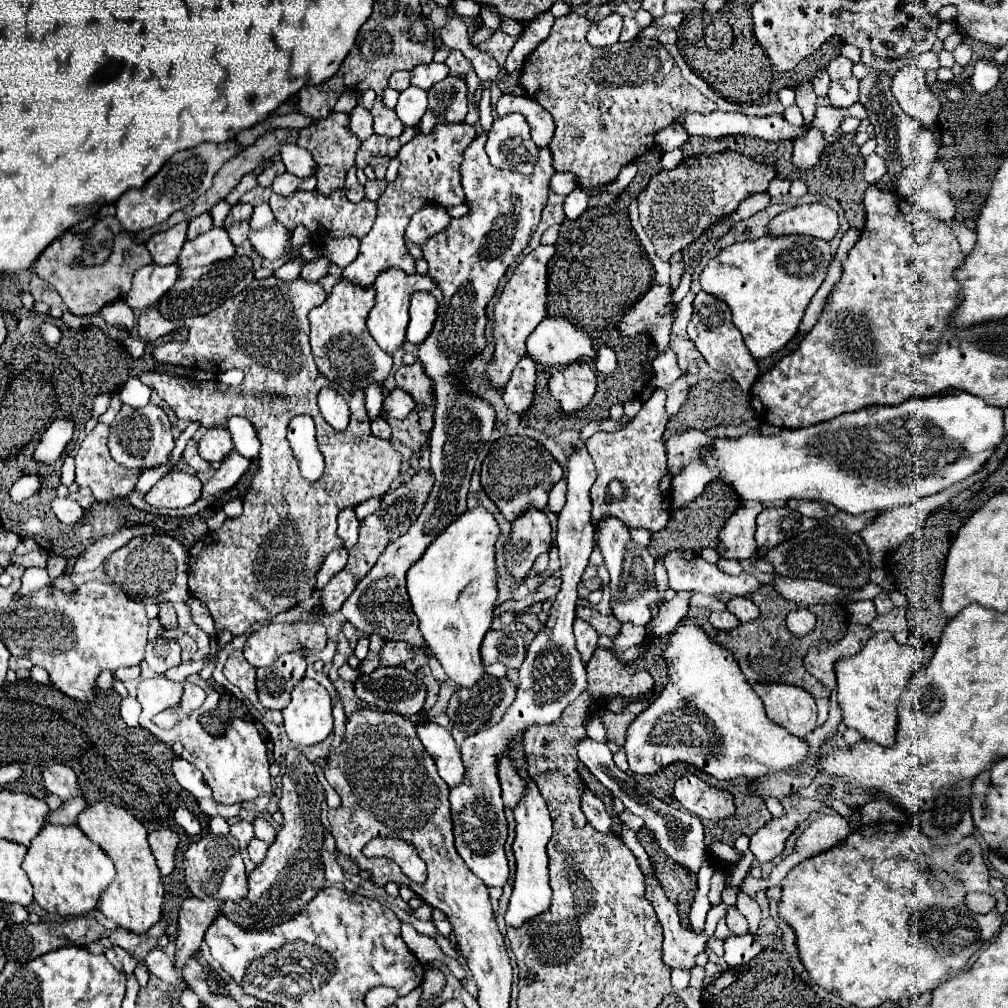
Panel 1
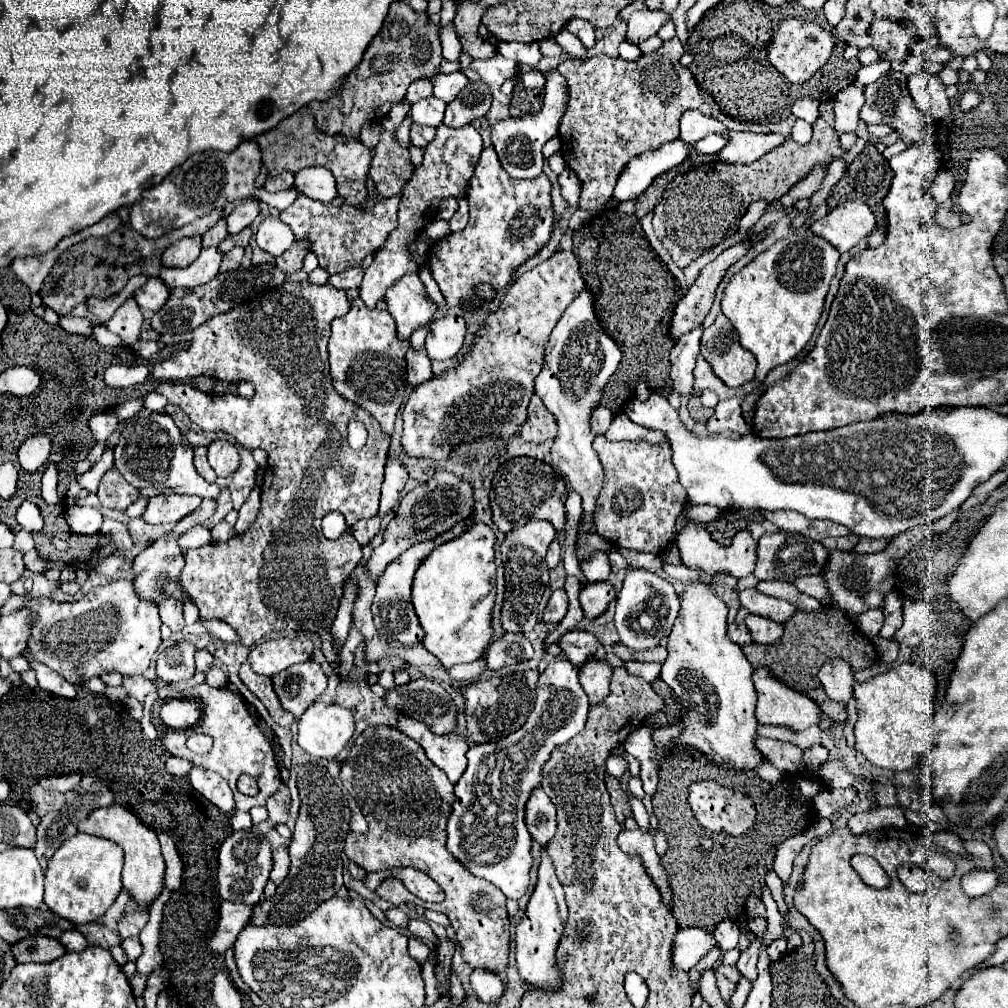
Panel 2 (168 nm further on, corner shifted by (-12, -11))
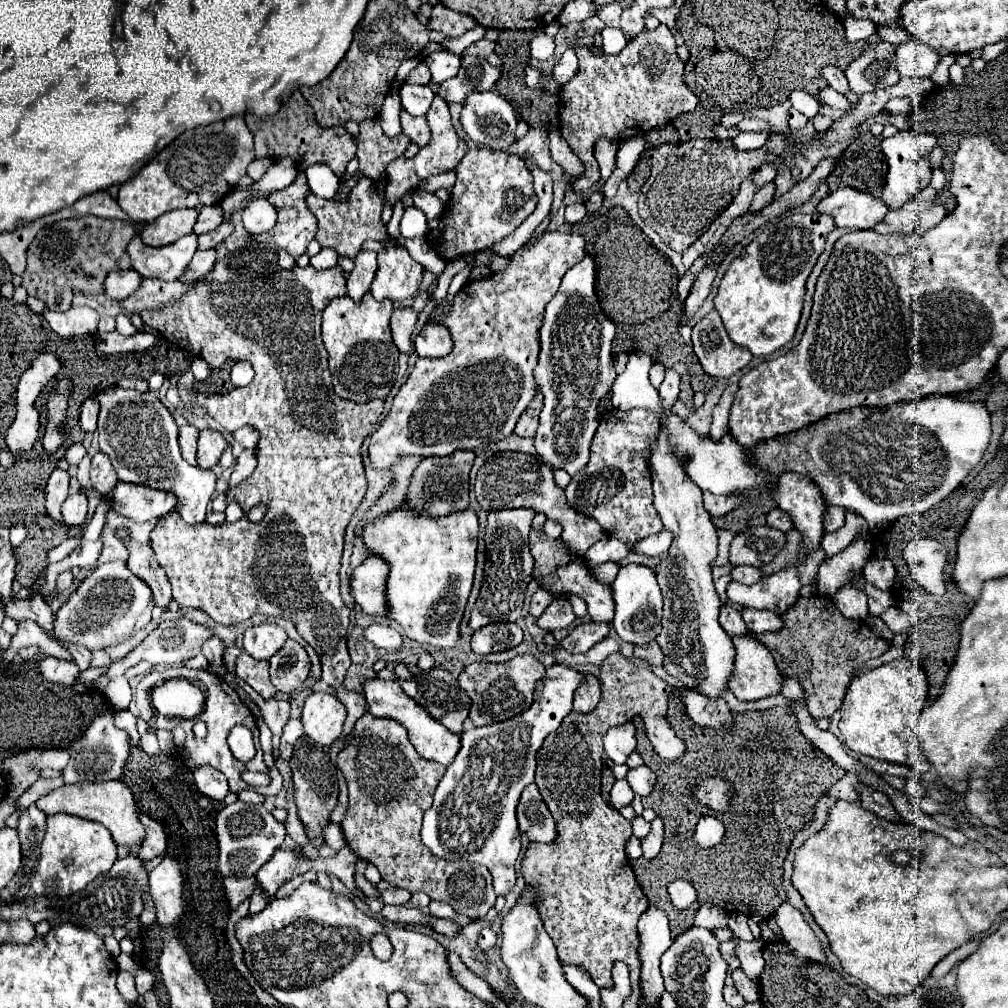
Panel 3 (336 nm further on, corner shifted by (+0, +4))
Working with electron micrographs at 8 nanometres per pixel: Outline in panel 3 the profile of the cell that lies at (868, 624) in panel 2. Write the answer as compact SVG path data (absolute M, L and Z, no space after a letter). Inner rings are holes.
M844 585L836 591L834 603L840 609L840 613L848 619L866 619L868 617L868 603L866 593L858 585Z

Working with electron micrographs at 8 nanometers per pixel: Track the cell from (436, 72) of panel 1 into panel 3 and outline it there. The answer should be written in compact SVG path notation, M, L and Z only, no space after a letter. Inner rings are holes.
M450 51L430 53L428 57L424 57L424 63L430 67L434 83L444 83L456 77L460 71L460 55L454 55Z

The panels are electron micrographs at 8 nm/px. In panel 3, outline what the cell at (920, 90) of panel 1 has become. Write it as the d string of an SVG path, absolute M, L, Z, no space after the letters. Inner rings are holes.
M916 37L896 47L896 67L900 75L932 75L940 61L938 51Z

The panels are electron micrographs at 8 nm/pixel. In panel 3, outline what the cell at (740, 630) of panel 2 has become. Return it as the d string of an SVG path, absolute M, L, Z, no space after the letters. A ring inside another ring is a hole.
M724 605L722 611L720 611L720 625L724 627L724 631L734 637L734 635L742 635L746 629L746 623L740 615L740 611L736 607L730 607L730 605Z

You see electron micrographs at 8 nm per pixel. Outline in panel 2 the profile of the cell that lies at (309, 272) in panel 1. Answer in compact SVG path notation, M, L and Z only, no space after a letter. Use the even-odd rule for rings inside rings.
M356 266L356 268L344 270L344 272L340 272L340 274L332 274L328 282L330 282L334 288L350 290L350 288L358 288L358 286L360 286L362 276L364 276L364 270L362 270L360 266Z

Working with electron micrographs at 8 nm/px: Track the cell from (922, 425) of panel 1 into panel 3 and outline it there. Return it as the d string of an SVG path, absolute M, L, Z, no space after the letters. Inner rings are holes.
M630 353L628 365L624 373L620 373L612 385L612 403L616 409L628 411L628 407L646 407L652 409L654 415L662 417L662 423L670 431L670 441L676 445L676 453L684 457L688 475L700 485L700 489L710 491L714 495L732 495L736 491L752 489L752 487L772 487L782 473L796 471L804 477L810 477L820 489L822 497L826 497L828 505L838 505L842 509L854 511L868 521L870 531L888 527L900 515L926 513L932 505L946 499L962 479L980 463L986 453L992 435L990 413L984 403L958 401L950 395L930 395L912 403L898 403L882 411L880 407L856 407L850 411L832 413L826 419L808 425L796 433L786 437L770 439L768 443L760 443L752 453L756 457L756 465L750 465L746 459L746 449L734 441L732 435L726 435L720 441L712 441L710 437L702 439L696 431L692 431L676 413L664 415L660 409L658 389L654 389L648 381L648 371L652 367L652 359L646 353Z

